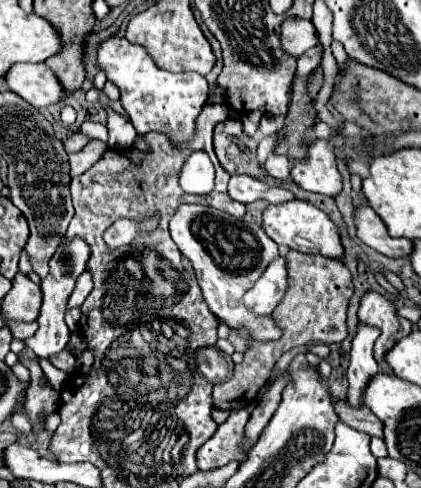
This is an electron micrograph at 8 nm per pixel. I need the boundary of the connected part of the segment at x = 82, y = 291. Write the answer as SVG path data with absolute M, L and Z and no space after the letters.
M86 270L86 272L80 276L80 280L78 280L78 284L76 284L76 288L74 288L74 292L72 292L70 300L68 300L68 308L82 306L84 300L86 300L86 296L88 296L90 292L92 292L92 272Z

